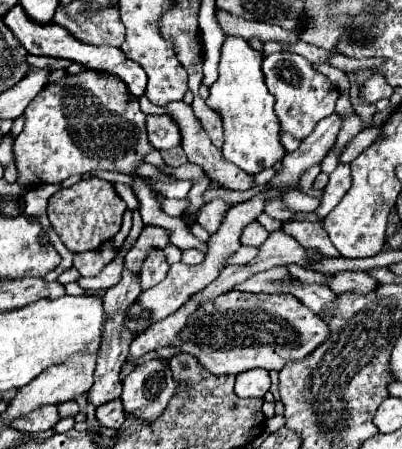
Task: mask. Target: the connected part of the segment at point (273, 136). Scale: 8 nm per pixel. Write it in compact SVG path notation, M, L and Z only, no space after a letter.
M227 35L221 47L219 79L211 85L211 95L207 99L207 105L211 109L221 111L225 129L223 157L251 175L273 167L285 157L285 147L279 141L279 121L273 111L275 99L267 93L261 61L261 53L251 49L245 39Z

